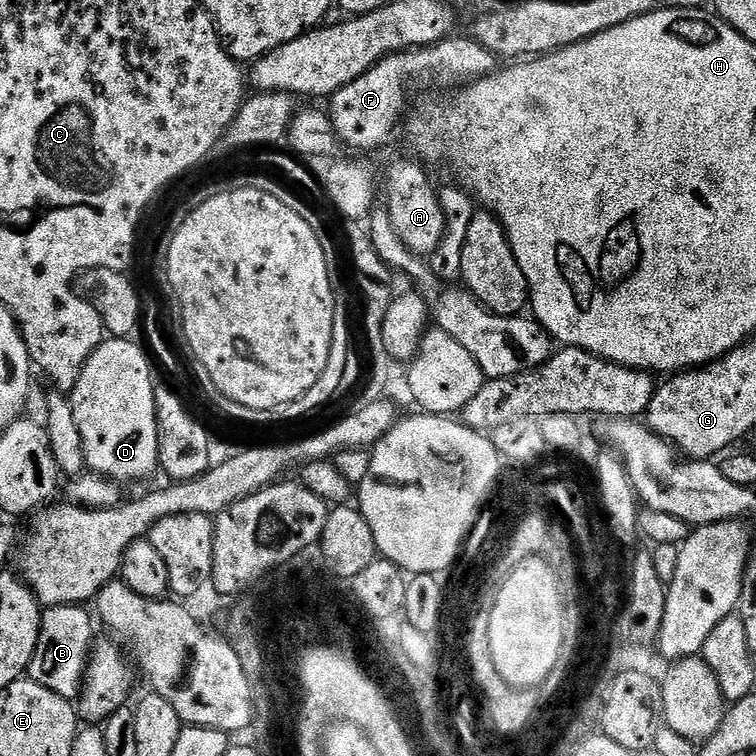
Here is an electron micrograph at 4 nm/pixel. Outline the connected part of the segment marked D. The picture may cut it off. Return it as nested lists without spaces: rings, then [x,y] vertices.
[[[108,338],[90,354],[82,376],[70,394],[74,421],[82,436],[85,465],[93,473],[108,477],[117,482],[124,480],[140,480],[159,465],[158,430],[156,429],[156,389],[152,384],[152,368],[150,356],[143,347],[139,348],[132,338]]]

